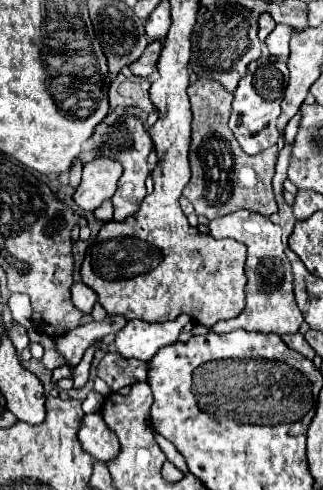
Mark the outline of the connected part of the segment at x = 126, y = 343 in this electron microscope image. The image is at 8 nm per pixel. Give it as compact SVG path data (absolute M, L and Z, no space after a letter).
M179 315L175 321L165 323L145 323L139 319L127 321L115 339L117 353L127 359L149 361L161 347L175 343L189 321L189 315Z

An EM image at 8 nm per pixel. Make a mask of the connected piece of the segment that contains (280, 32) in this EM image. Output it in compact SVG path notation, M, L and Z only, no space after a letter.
M279 23L275 27L275 31L271 31L271 35L265 39L265 43L269 47L269 53L275 55L281 61L287 61L287 57L289 57L289 39L291 39L293 31L295 31L293 27Z

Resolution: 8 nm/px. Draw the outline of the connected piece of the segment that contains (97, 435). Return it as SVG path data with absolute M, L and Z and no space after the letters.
M89 413L83 417L77 433L83 449L97 461L109 461L119 453L119 441L115 433L107 427L99 413Z

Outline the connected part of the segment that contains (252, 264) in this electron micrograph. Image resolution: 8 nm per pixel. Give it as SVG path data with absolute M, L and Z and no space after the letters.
M235 211L209 223L209 235L215 239L231 237L247 247L247 289L245 289L245 309L229 321L219 321L211 327L215 333L227 333L235 329L255 331L255 333L297 333L303 315L297 309L293 295L293 273L291 263L281 245L281 227L271 223L267 217L251 211Z

